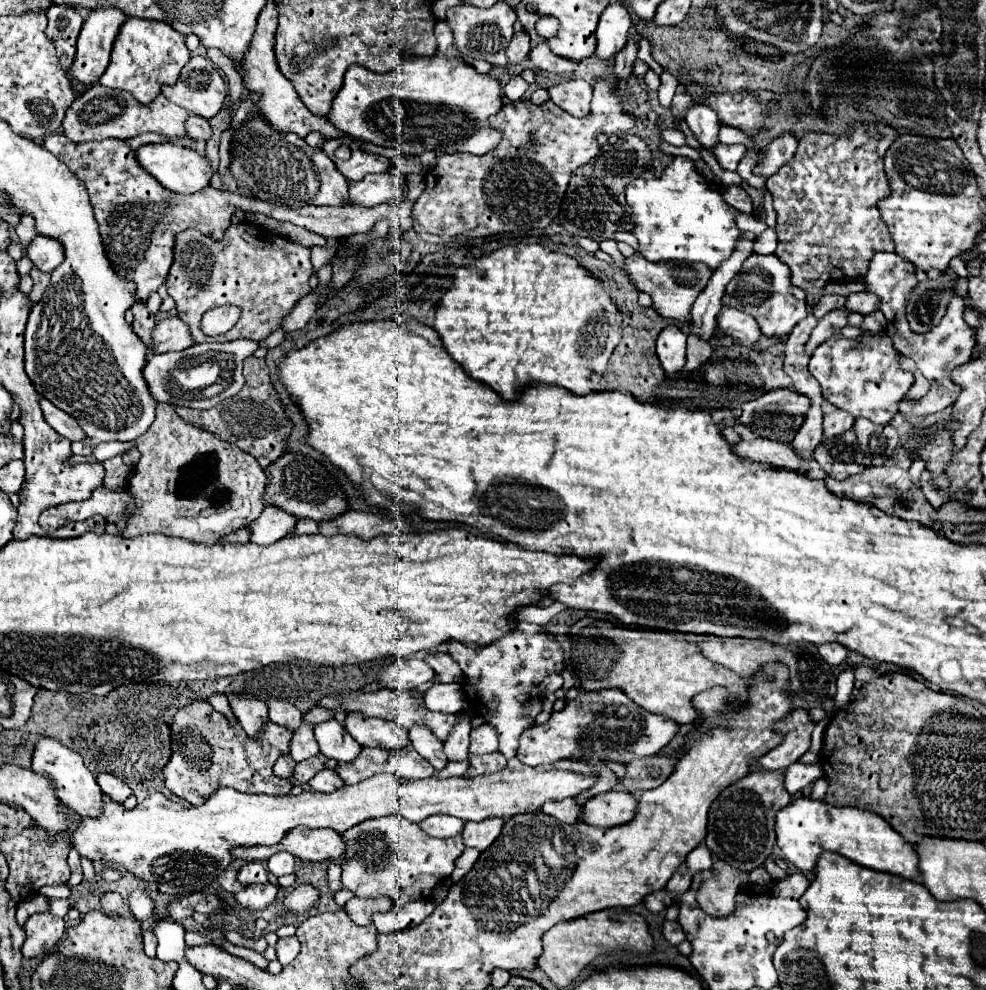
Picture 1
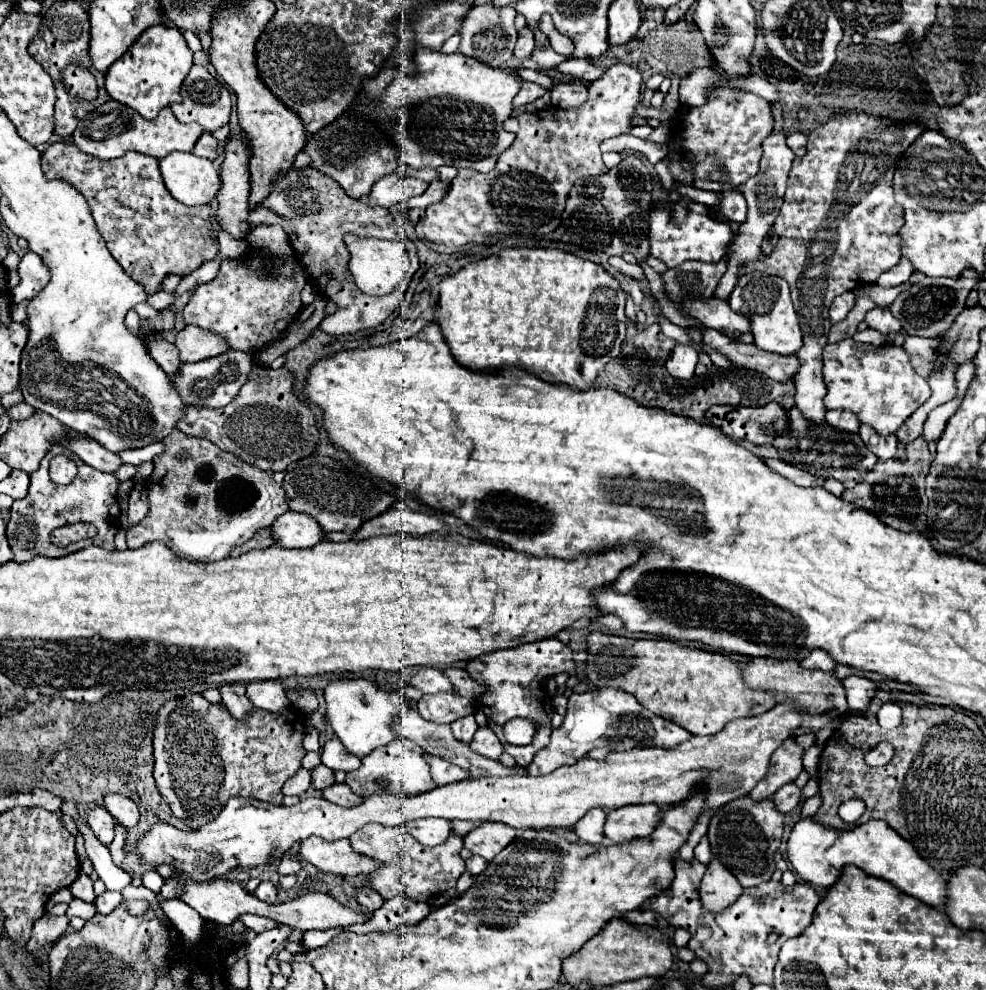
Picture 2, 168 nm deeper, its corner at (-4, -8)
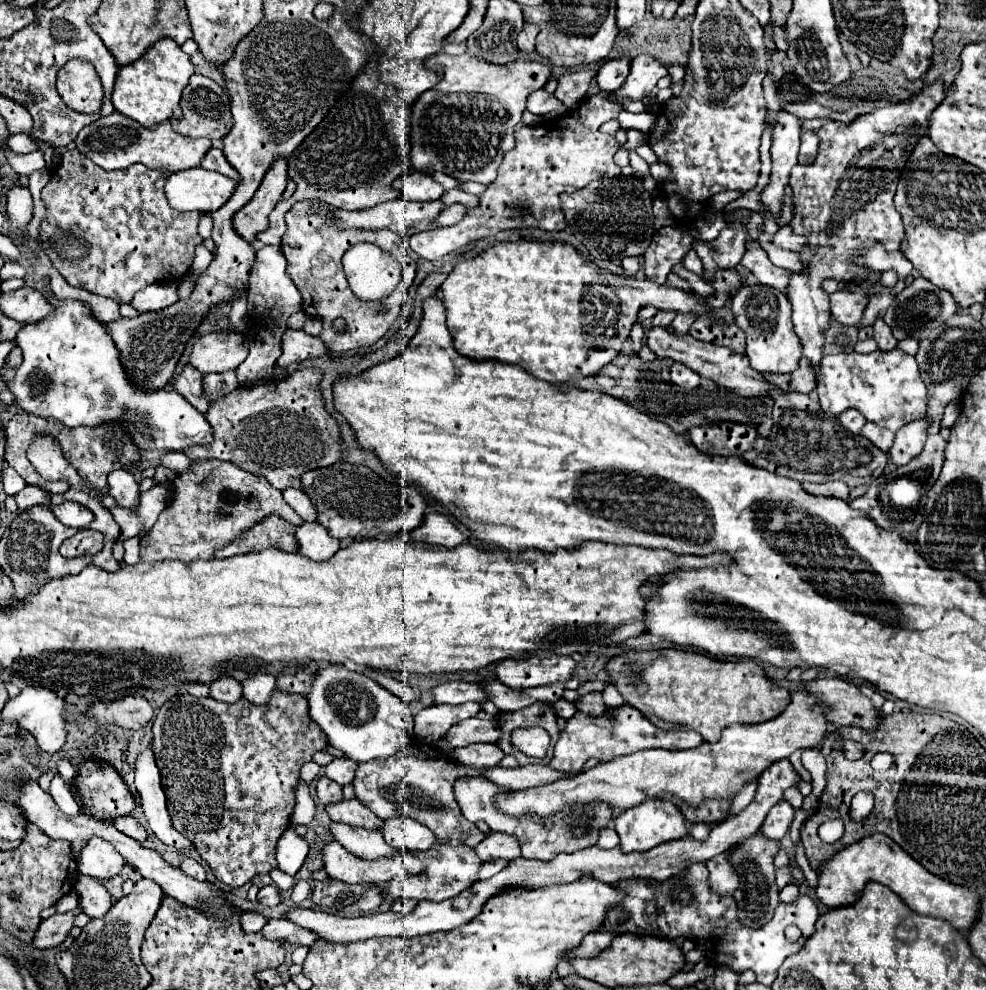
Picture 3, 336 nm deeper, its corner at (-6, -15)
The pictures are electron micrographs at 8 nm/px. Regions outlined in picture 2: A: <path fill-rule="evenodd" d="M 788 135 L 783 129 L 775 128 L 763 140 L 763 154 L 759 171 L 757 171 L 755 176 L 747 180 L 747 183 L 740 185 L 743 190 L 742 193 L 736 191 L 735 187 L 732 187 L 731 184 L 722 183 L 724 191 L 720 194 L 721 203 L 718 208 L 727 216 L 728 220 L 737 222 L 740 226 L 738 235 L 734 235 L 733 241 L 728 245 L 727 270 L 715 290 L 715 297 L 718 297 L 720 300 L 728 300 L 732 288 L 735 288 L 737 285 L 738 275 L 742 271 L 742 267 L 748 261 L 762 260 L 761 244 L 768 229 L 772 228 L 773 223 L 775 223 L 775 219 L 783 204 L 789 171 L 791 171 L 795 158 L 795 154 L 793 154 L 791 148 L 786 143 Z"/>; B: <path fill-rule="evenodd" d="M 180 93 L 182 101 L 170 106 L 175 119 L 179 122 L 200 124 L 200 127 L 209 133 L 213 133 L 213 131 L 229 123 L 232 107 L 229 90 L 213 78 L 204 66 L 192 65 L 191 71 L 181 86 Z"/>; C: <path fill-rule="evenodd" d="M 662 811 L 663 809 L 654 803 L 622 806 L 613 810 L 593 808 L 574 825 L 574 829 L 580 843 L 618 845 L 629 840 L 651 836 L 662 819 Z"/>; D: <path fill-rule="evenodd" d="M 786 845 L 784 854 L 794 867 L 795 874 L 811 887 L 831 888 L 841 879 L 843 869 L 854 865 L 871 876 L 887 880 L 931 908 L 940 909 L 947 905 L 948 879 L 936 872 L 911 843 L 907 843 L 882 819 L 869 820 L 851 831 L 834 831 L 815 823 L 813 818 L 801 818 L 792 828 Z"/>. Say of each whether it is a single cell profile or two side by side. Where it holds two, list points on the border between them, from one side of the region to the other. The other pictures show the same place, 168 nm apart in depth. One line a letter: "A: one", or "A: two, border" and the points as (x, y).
A: two, border (742, 193), (741, 195), (747, 205), (747, 212), (745, 221), (740, 225)
B: one
C: two, border (607, 810), (603, 825), (603, 840), (605, 843)
D: one

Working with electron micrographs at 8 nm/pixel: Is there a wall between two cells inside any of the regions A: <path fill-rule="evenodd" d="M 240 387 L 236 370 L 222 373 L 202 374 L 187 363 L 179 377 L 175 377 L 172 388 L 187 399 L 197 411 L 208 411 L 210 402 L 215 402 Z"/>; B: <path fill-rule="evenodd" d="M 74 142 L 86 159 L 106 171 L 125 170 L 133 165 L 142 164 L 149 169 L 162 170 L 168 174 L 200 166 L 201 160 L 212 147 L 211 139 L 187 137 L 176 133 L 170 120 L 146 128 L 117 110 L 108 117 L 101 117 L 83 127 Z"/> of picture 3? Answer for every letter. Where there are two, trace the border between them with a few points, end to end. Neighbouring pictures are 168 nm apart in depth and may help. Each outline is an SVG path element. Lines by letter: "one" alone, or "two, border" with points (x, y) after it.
A: two, border (203, 374), (203, 391), (210, 401)
B: one

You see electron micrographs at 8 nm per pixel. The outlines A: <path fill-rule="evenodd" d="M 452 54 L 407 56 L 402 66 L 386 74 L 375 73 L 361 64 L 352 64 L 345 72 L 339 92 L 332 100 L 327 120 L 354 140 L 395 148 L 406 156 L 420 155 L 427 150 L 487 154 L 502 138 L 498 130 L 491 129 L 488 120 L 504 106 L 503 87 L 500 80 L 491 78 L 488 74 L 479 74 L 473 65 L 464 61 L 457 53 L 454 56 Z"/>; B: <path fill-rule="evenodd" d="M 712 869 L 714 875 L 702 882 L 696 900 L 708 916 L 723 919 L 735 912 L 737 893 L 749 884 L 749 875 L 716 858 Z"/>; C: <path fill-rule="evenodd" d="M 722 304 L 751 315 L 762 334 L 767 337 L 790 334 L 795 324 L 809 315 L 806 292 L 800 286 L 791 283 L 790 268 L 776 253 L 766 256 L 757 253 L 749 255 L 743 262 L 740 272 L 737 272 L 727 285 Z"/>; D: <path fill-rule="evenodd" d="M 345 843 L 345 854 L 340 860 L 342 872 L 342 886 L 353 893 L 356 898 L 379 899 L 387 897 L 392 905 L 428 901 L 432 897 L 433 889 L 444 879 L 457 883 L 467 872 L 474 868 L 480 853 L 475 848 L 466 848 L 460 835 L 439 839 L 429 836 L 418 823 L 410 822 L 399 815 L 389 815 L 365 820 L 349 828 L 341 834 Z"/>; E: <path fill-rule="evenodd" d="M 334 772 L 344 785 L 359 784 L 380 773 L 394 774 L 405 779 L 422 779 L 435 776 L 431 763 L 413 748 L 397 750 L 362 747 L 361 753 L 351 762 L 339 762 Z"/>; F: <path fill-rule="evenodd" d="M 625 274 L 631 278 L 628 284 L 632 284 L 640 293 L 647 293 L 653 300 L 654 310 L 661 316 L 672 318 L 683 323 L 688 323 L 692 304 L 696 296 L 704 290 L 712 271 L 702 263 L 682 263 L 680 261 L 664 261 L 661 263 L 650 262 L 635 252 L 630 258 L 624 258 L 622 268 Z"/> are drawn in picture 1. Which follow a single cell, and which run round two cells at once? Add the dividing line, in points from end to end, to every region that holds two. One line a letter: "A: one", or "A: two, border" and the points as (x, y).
A: one
B: one
C: one
D: two, border (465, 846), (454, 862), (454, 868), (450, 877)
E: one
F: one

